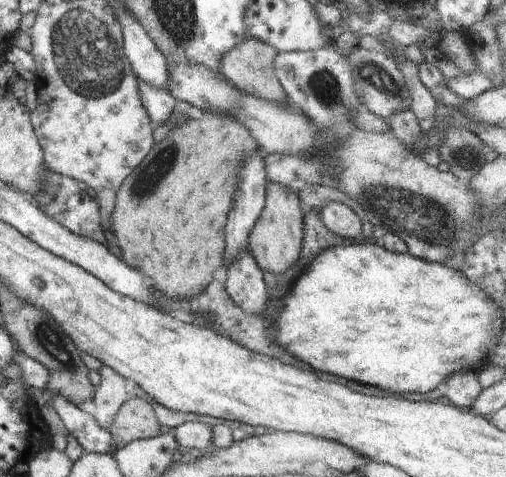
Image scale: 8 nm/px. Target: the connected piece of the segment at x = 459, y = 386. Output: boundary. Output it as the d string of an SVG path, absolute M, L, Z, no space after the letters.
M482 367L477 370L467 370L452 374L445 382L447 383L447 390L445 391L445 402L457 408L473 409L477 397L481 394L482 388L478 381L479 372Z

